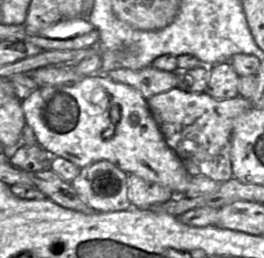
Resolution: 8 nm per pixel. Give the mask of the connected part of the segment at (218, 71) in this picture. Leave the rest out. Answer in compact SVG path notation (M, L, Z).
M224 61L208 67L206 93L218 100L239 96L239 78L230 62Z

